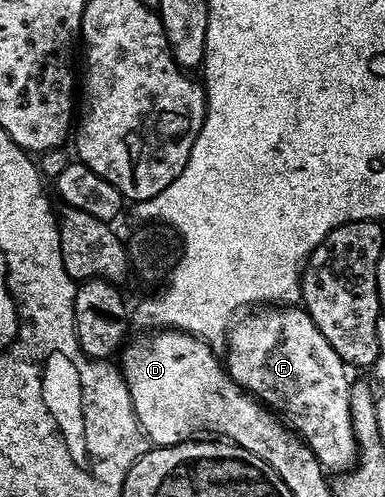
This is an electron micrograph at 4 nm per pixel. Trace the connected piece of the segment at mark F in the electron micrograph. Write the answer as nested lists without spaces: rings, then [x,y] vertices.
[[[259,306],[240,315],[225,337],[226,352],[225,367],[232,380],[298,432],[324,469],[346,470],[356,463],[357,449],[349,410],[353,380],[347,377],[348,365],[344,364],[337,350],[325,342],[325,334],[317,330],[313,318],[309,318],[302,307]]]

